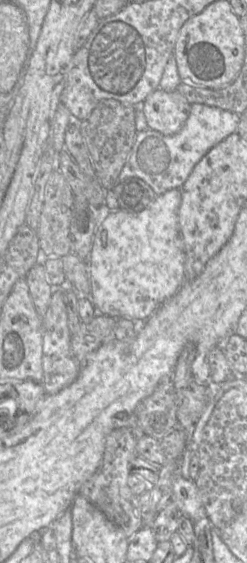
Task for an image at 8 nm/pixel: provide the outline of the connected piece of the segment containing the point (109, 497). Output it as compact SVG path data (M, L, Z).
M120 427L112 430L105 440L105 449L99 468L80 487L78 495L84 496L130 538L143 527L143 513L139 497L128 486L133 460L138 457L137 439L131 430Z

